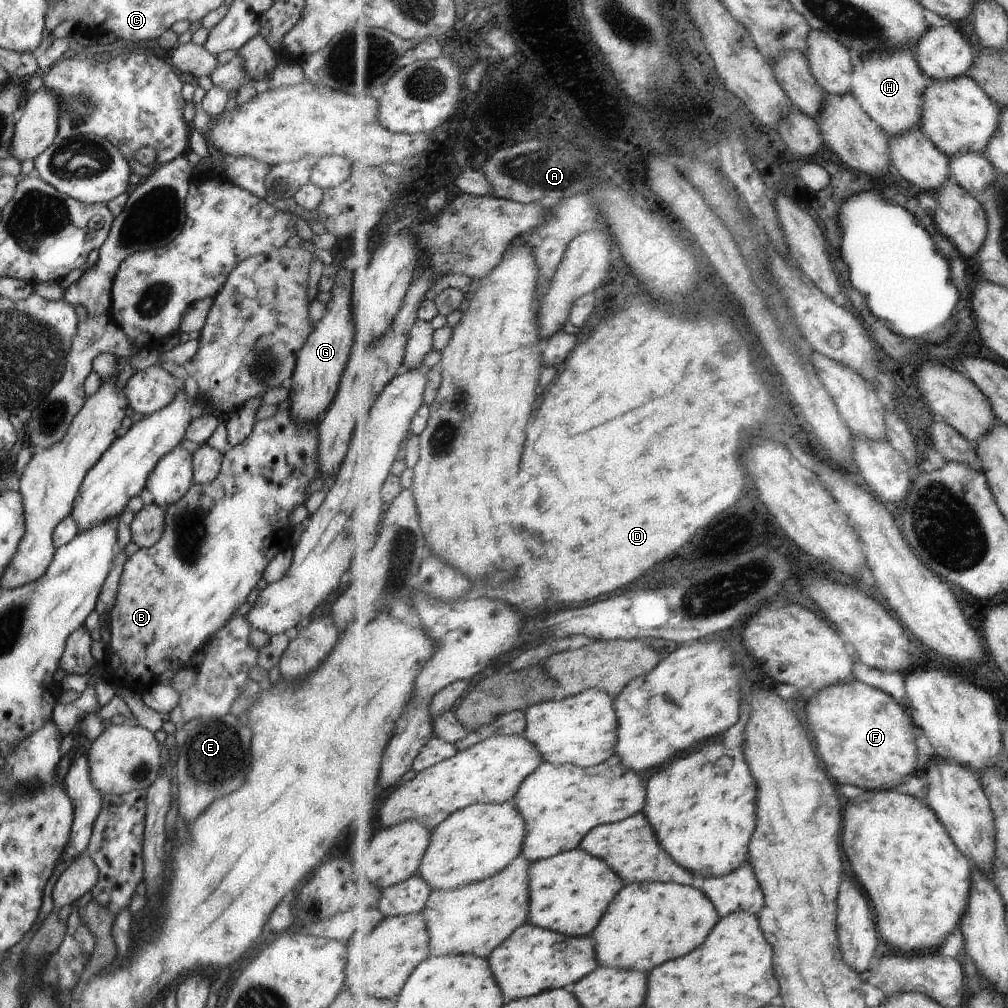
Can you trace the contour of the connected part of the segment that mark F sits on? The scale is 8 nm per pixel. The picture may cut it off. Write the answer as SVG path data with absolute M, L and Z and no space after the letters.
M855 681L850 684L836 684L832 688L826 688L818 692L810 704L808 704L808 714L810 714L810 724L814 730L814 736L820 746L820 754L824 762L830 766L830 772L844 784L856 784L862 788L896 788L908 774L916 773L916 766L920 755L918 754L918 738L914 732L915 720L908 714L906 707L900 706L894 696L885 690L880 690L875 686Z

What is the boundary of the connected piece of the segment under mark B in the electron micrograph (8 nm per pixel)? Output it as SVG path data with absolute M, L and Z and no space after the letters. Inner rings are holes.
M288 408L285 412L278 412L270 418L256 421L253 431L244 442L226 449L223 454L221 469L214 480L211 480L209 483L194 482L180 500L165 507L165 523L161 537L156 541L156 544L153 544L151 547L142 547L127 558L120 576L118 597L108 613L111 640L107 646L106 654L102 658L102 664L112 671L113 685L118 684L118 680L130 684L130 678L134 678L136 684L146 684L150 680L150 676L160 678L166 670L172 670L176 674L184 667L194 667L194 665L191 665L192 656L202 650L208 644L211 636L218 632L226 624L226 621L232 618L234 612L241 604L246 602L248 594L257 586L258 581L263 578L262 574L264 574L264 570L266 570L266 566L268 566L272 558L279 552L293 546L289 514L292 508L303 504L307 500L310 495L306 494L306 488L308 488L309 482L318 476L317 452L319 444L317 426L320 420L322 420L322 415L316 423L300 425L292 420Z

